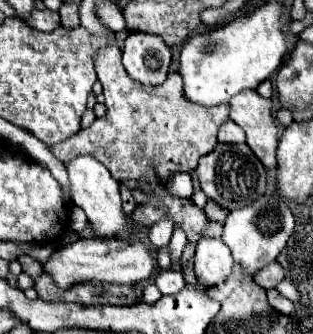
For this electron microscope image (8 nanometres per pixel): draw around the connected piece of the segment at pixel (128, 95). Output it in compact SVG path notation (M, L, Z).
M108 43L98 51L96 73L104 87L106 115L96 119L88 129L80 129L70 139L52 145L52 155L64 165L76 155L94 155L94 159L108 167L116 181L138 181L140 191L152 197L152 201L134 209L134 223L152 227L162 217L170 217L174 227L186 231L188 243L196 245L204 237L208 217L190 199L172 195L166 183L174 173L192 171L198 165L198 159L216 147L216 131L228 119L228 105L198 107L198 103L186 101L182 95L182 77L176 73L169 73L168 79L154 89L136 83L122 67L122 51L116 43Z

